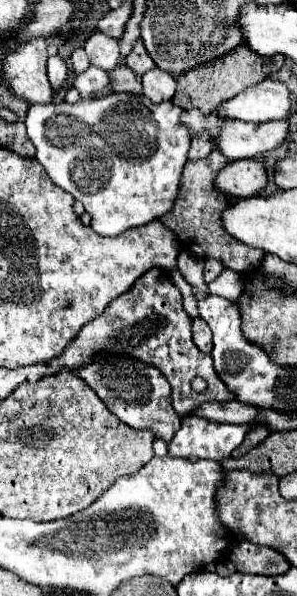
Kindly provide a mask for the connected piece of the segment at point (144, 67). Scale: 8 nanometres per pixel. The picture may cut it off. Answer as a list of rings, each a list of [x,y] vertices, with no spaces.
[[[138,39],[138,43],[134,43],[130,55],[126,57],[126,65],[128,65],[134,73],[138,73],[138,75],[142,75],[142,73],[146,73],[146,71],[150,71],[150,69],[156,67],[154,61],[150,59],[150,55],[148,55],[144,43],[142,43],[140,39]]]

